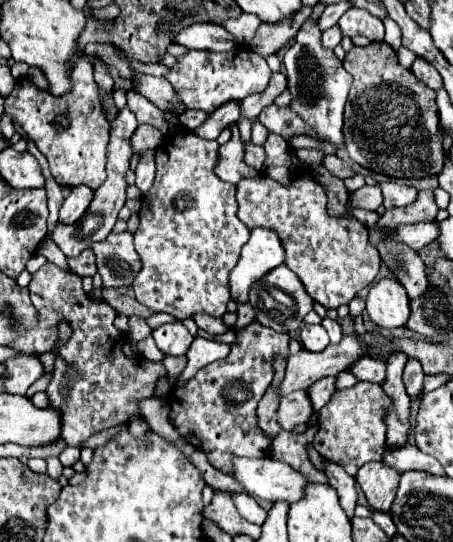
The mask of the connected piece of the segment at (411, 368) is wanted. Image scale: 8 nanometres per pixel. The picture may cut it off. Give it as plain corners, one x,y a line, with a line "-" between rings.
417,359
407,361
405,371
403,371
403,383
405,383
411,399
415,399
419,395
419,391
423,389
423,369
421,369
421,363

